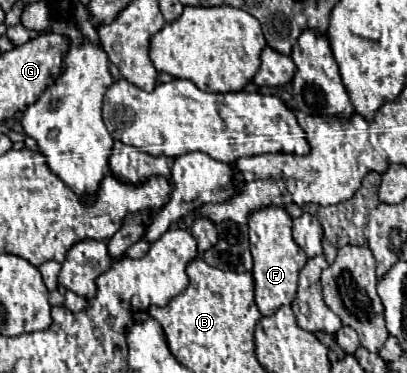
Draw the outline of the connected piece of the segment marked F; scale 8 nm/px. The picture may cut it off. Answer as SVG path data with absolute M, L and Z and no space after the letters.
M268 206L258 210L248 220L250 252L253 258L252 276L256 288L256 306L262 316L274 314L280 306L292 304L296 298L298 272L306 264L308 256L292 238L292 218L286 208Z

